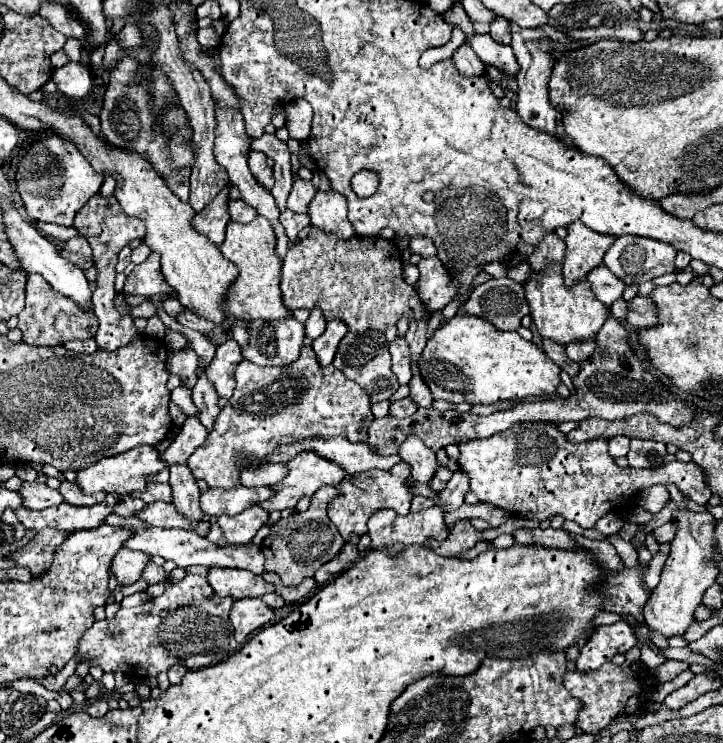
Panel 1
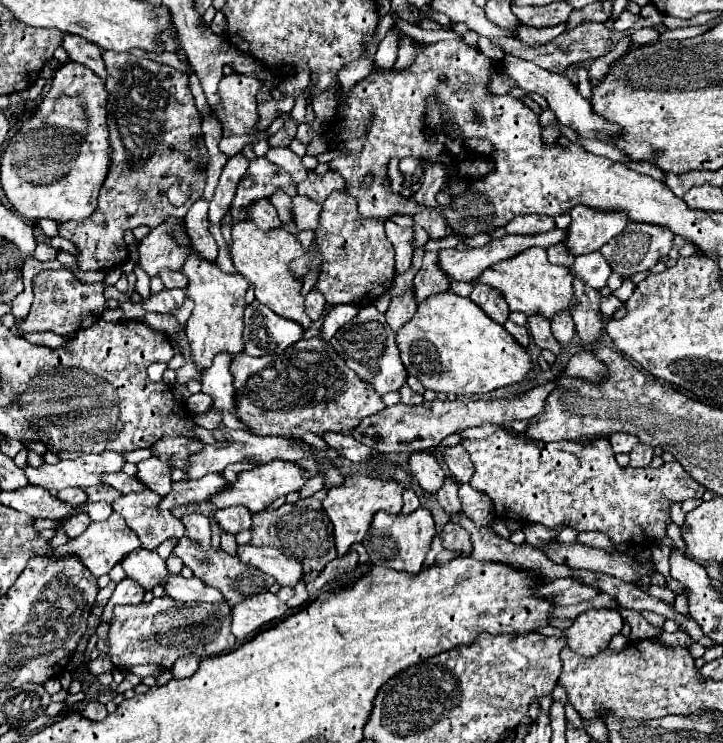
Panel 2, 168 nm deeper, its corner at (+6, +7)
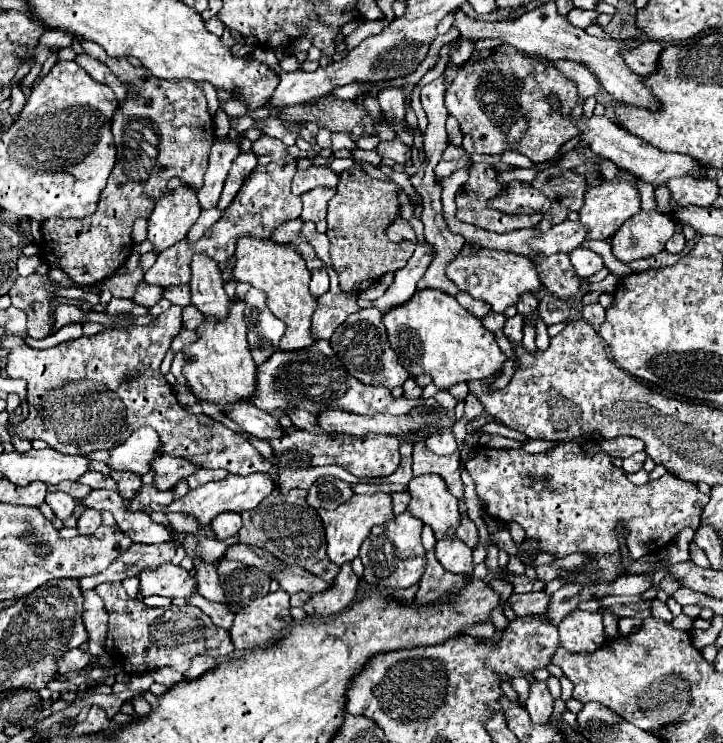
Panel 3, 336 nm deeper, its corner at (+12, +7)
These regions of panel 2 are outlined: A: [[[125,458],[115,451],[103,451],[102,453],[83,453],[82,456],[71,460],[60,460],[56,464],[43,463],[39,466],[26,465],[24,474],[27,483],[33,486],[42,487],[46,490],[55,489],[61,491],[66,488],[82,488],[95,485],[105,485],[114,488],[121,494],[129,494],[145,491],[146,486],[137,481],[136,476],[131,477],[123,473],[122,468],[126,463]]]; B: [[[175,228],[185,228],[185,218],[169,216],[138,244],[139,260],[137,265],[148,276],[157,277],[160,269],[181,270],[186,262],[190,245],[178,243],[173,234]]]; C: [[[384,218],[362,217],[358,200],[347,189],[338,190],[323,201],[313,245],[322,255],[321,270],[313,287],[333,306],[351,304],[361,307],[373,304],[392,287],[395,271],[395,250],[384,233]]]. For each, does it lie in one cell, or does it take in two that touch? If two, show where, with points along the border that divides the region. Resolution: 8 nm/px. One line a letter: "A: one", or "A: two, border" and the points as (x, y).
A: two, border (121, 471), (118, 470), (105, 474), (100, 479), (102, 484)
B: one
C: one

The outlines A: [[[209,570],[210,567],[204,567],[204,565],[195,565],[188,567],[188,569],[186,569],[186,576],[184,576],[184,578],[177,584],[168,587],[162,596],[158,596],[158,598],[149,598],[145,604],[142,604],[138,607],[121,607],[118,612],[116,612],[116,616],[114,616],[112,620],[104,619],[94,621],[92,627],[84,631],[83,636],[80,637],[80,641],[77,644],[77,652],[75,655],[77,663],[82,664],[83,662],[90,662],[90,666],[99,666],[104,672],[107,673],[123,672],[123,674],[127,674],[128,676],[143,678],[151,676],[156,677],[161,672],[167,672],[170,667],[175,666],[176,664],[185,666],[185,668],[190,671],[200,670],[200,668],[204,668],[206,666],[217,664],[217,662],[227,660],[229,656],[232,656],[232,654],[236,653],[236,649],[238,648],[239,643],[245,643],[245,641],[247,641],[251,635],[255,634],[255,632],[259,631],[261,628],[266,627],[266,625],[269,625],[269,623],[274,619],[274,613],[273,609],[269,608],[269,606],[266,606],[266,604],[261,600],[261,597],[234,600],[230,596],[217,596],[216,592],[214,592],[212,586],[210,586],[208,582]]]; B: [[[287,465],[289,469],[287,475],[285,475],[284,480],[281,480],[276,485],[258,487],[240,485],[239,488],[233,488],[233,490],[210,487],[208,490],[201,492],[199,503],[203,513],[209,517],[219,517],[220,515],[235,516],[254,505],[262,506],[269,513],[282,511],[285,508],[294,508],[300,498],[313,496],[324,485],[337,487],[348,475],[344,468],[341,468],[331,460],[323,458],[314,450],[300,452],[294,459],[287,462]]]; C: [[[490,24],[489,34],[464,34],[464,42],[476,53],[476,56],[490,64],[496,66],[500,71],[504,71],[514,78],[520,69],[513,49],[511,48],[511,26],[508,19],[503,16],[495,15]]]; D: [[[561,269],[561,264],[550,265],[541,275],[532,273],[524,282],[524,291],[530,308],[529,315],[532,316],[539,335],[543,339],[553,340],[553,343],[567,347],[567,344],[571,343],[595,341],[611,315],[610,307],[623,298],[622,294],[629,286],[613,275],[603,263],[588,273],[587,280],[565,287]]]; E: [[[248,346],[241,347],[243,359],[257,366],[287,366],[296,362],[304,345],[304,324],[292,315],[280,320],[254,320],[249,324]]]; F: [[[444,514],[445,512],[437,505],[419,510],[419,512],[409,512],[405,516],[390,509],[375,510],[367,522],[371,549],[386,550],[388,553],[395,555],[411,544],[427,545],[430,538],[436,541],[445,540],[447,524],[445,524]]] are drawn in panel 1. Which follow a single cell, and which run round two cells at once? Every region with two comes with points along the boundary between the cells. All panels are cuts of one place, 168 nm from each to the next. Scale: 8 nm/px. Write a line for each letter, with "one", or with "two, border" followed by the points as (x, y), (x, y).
A: two, border (235, 600), (229, 610), (228, 619), (232, 626), (232, 635), (239, 642)
B: two, border (272, 485), (274, 493), (271, 498), (258, 504)
C: two, border (489, 32), (496, 41), (509, 45)
D: two, border (587, 280), (595, 295), (603, 303), (610, 306)
E: one
F: one

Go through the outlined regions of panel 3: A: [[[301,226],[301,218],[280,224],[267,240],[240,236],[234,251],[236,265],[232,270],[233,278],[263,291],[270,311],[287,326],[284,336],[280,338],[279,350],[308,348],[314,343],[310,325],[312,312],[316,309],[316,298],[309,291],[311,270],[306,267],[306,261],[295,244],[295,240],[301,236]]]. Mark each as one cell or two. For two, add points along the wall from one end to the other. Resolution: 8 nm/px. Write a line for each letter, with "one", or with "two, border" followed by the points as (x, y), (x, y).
A: two, border (271, 237), (276, 242), (294, 242)

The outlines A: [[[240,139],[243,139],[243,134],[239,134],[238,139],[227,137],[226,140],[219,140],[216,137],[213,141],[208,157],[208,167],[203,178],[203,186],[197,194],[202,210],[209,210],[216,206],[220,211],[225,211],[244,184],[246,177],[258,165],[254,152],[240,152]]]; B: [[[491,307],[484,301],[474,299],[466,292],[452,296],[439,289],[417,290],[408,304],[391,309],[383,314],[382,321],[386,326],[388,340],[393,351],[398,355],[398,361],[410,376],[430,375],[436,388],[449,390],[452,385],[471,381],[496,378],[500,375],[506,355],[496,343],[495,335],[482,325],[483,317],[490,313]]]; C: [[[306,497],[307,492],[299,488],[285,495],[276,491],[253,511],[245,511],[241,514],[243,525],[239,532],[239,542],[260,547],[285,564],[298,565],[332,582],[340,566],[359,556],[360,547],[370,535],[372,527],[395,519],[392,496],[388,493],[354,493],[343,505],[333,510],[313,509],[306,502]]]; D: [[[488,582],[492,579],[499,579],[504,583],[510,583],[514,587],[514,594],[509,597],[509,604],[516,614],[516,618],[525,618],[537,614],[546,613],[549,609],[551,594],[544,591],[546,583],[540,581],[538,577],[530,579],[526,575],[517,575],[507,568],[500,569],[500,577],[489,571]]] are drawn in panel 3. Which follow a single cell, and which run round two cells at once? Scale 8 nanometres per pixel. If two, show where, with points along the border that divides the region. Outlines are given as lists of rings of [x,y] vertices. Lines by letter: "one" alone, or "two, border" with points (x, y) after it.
A: two, border (241, 152), (231, 161), (215, 205)
B: two, border (455, 296), (469, 312), (481, 320)
C: two, border (317, 510), (323, 525), (326, 554), (339, 566)
D: two, border (542, 590), (530, 590), (514, 594)

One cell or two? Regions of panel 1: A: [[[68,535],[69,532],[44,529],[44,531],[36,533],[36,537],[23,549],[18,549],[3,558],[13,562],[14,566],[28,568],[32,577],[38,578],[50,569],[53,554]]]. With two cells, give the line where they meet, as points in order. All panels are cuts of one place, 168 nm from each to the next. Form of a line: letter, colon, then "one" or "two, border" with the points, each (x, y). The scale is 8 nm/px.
A: one

